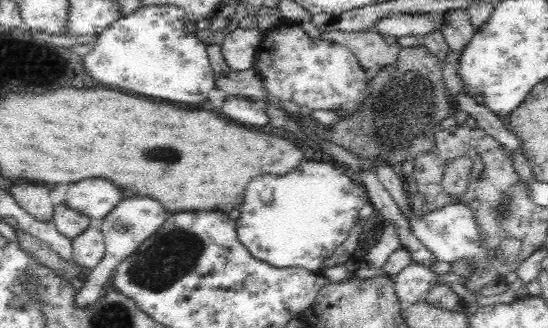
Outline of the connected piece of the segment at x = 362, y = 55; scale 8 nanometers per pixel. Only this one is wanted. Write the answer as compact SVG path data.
M321 31L319 35L326 41L343 45L355 55L367 77L372 79L384 66L397 58L398 47L390 45L385 38L374 31Z

